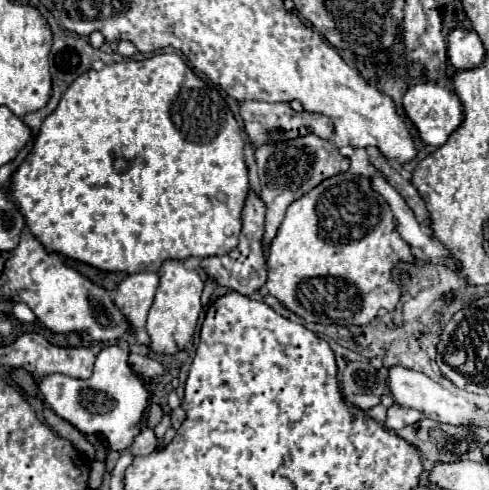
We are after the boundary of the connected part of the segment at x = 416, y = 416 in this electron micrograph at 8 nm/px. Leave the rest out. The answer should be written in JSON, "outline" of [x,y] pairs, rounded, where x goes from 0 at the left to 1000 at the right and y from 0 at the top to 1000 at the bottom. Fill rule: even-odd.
{"outline":[[[802,824],[789,841],[789,857],[785,857],[785,873],[793,878],[818,878],[826,869],[838,869],[847,861],[855,861],[863,853],[863,845],[855,837],[818,829],[818,824]]]}

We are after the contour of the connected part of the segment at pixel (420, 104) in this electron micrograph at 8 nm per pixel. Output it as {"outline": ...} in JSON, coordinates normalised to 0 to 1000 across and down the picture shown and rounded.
{"outline":[[[855,167],[847,176],[838,176],[826,192],[826,204],[822,204],[822,216],[826,216],[826,229],[830,237],[843,245],[843,253],[851,257],[855,273],[859,273],[859,286],[875,298],[904,298],[916,278],[945,253],[949,237],[945,237],[945,212],[941,204],[933,200],[933,192],[924,184],[912,184],[888,167]]]}

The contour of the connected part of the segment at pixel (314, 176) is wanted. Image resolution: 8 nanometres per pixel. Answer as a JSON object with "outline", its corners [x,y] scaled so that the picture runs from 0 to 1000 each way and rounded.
{"outline":[[[630,273],[605,286],[569,290],[569,294],[540,294],[524,302],[524,335],[528,335],[528,363],[532,363],[532,400],[540,404],[548,420],[548,445],[544,445],[544,473],[540,473],[540,510],[548,510],[548,498],[564,482],[564,469],[585,437],[585,424],[630,396],[638,384],[646,384],[667,363],[679,363],[687,355],[699,355],[712,347],[716,327],[695,318],[691,302],[646,273]]]}

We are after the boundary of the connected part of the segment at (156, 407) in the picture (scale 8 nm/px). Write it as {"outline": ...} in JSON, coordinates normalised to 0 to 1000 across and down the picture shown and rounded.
{"outline":[[[307,824],[303,829],[303,857],[299,857],[303,873],[319,873],[319,865],[331,857],[331,849],[335,849],[331,829],[327,824]]]}

